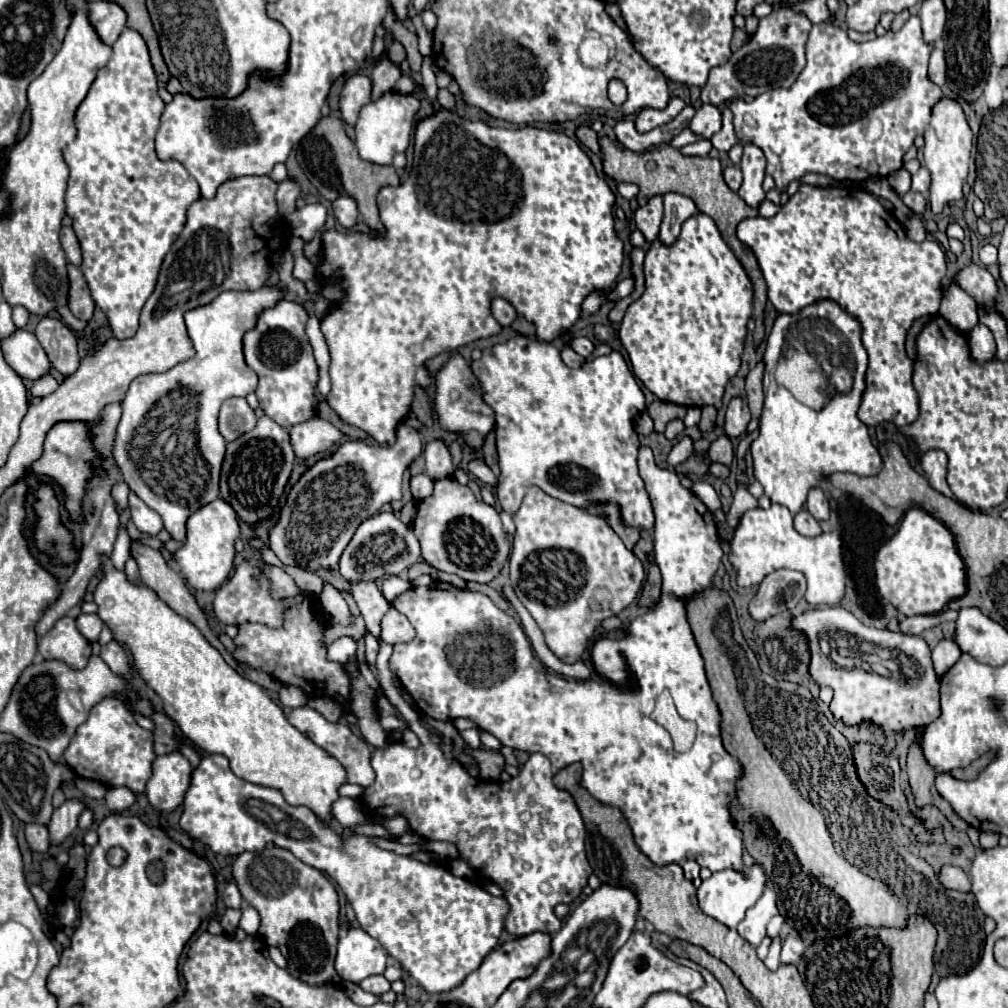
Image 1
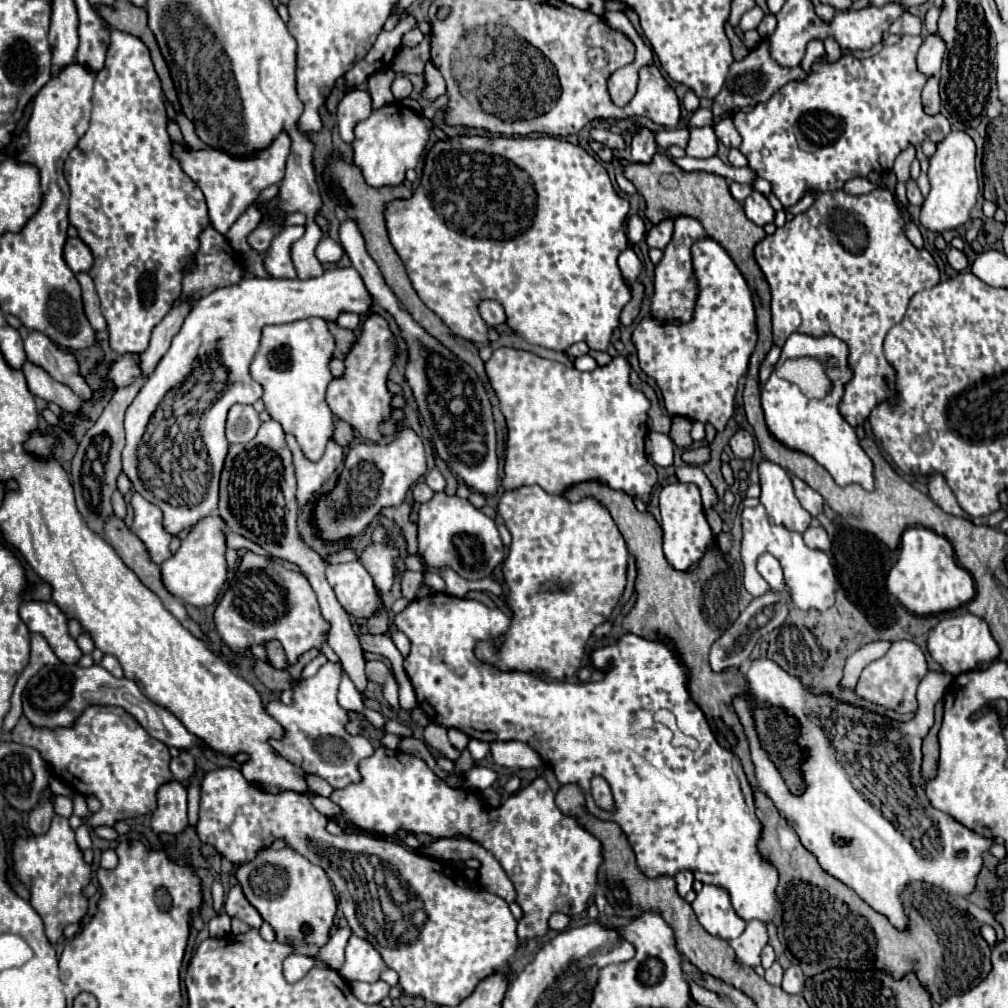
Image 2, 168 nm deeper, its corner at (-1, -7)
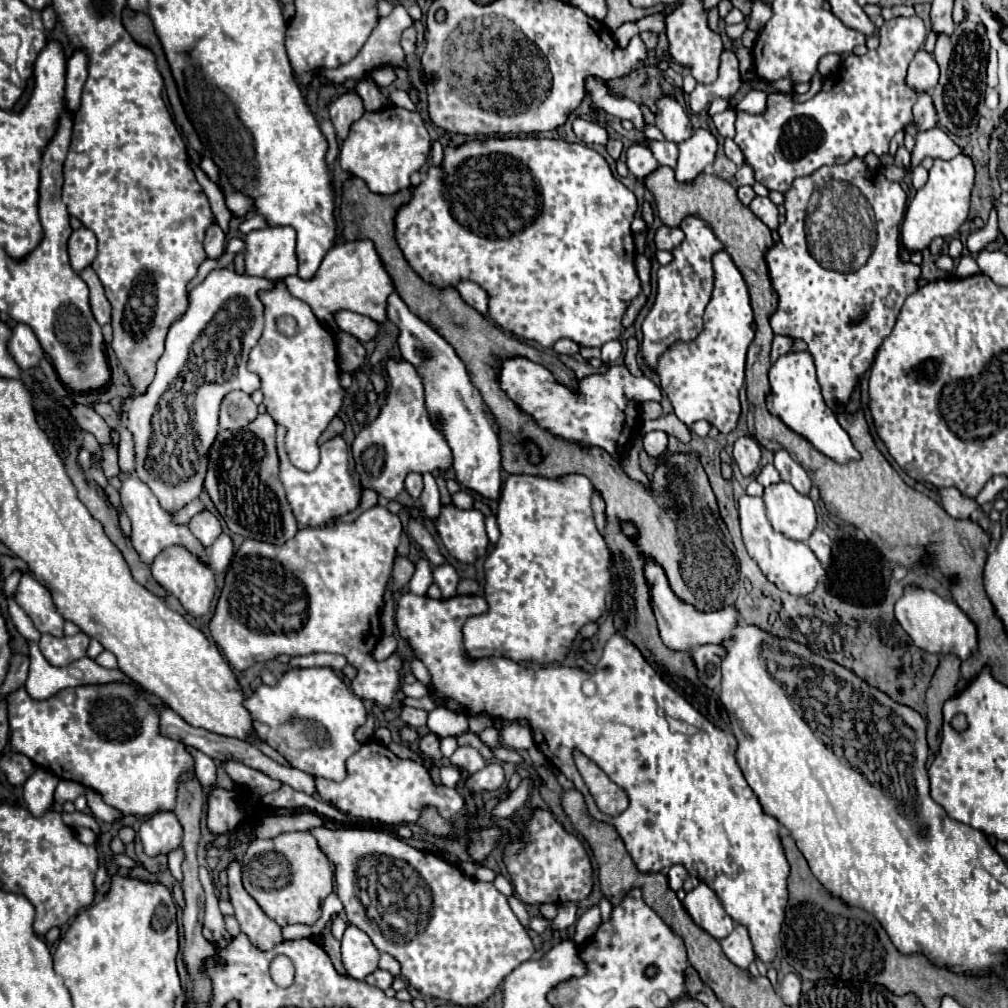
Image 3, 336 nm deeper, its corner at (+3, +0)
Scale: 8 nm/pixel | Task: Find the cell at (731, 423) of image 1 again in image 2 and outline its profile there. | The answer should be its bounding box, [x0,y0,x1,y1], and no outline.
[729,430,755,460]

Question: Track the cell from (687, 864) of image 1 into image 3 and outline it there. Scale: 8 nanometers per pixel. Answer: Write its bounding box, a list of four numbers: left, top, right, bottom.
[667,865,687,891]

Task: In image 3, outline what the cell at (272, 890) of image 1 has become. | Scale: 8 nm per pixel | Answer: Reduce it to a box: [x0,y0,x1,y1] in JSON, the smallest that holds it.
[243,831,333,927]

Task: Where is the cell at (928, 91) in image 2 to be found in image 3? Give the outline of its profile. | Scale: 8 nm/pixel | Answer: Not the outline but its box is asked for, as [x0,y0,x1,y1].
[913,93,937,131]

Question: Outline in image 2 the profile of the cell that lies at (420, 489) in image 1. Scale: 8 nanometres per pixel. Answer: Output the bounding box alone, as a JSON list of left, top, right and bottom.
[413,482,433,504]

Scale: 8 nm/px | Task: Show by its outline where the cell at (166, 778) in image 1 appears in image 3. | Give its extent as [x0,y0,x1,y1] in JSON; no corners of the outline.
[139,811,183,855]

